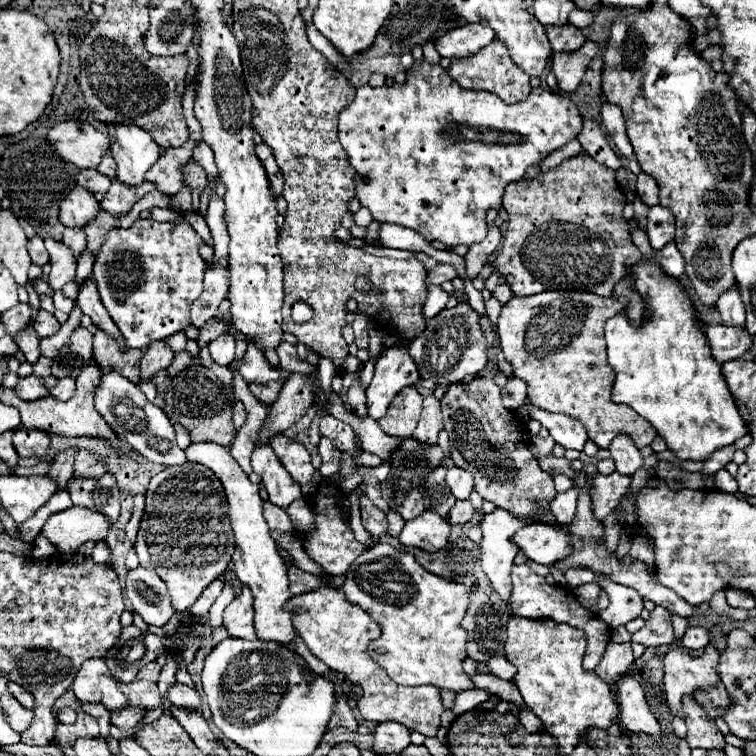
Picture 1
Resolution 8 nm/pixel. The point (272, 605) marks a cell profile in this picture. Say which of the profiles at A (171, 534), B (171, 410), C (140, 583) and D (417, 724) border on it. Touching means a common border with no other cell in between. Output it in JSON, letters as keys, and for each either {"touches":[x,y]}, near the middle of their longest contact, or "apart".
{"A":{"touches":[214,473]},"B":{"touches":[211,442]},"C":"apart","D":{"touches":[293,614]}}

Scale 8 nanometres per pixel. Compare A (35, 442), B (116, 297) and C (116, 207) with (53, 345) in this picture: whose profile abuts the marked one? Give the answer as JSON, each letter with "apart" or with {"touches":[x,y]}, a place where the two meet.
{"A":"apart","B":"apart","C":"apart"}

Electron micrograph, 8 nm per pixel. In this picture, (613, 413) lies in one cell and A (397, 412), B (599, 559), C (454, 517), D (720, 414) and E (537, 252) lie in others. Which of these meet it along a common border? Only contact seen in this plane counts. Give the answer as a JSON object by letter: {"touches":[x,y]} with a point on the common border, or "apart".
{"A":"apart","B":"apart","C":"apart","D":{"touches":[615,373]},"E":{"touches":[563,290]}}

